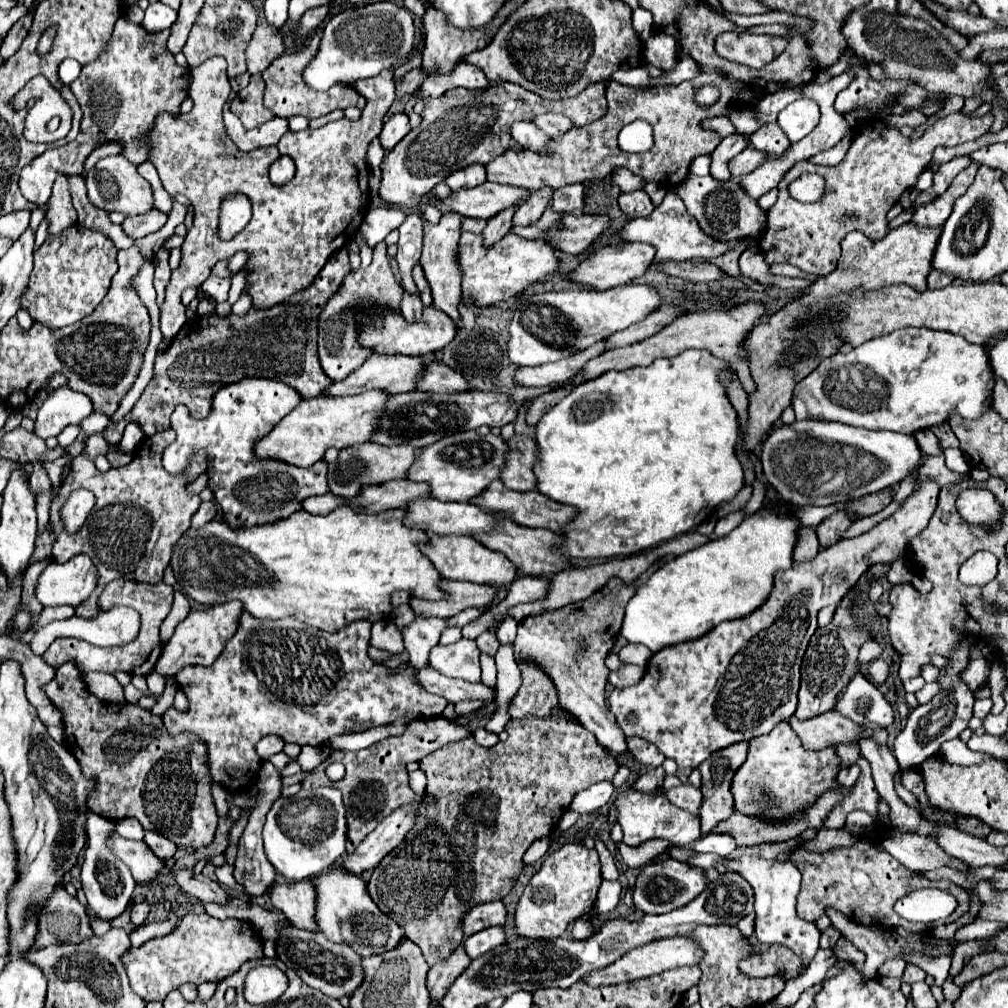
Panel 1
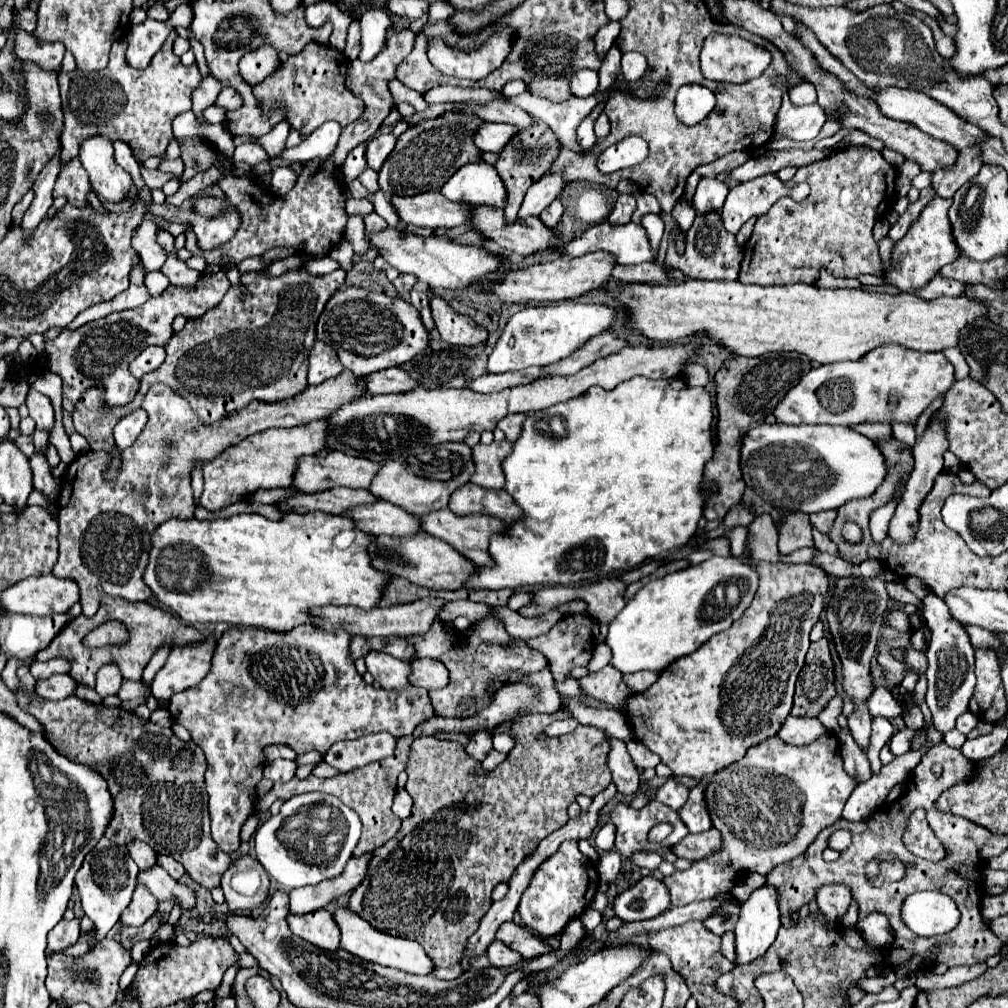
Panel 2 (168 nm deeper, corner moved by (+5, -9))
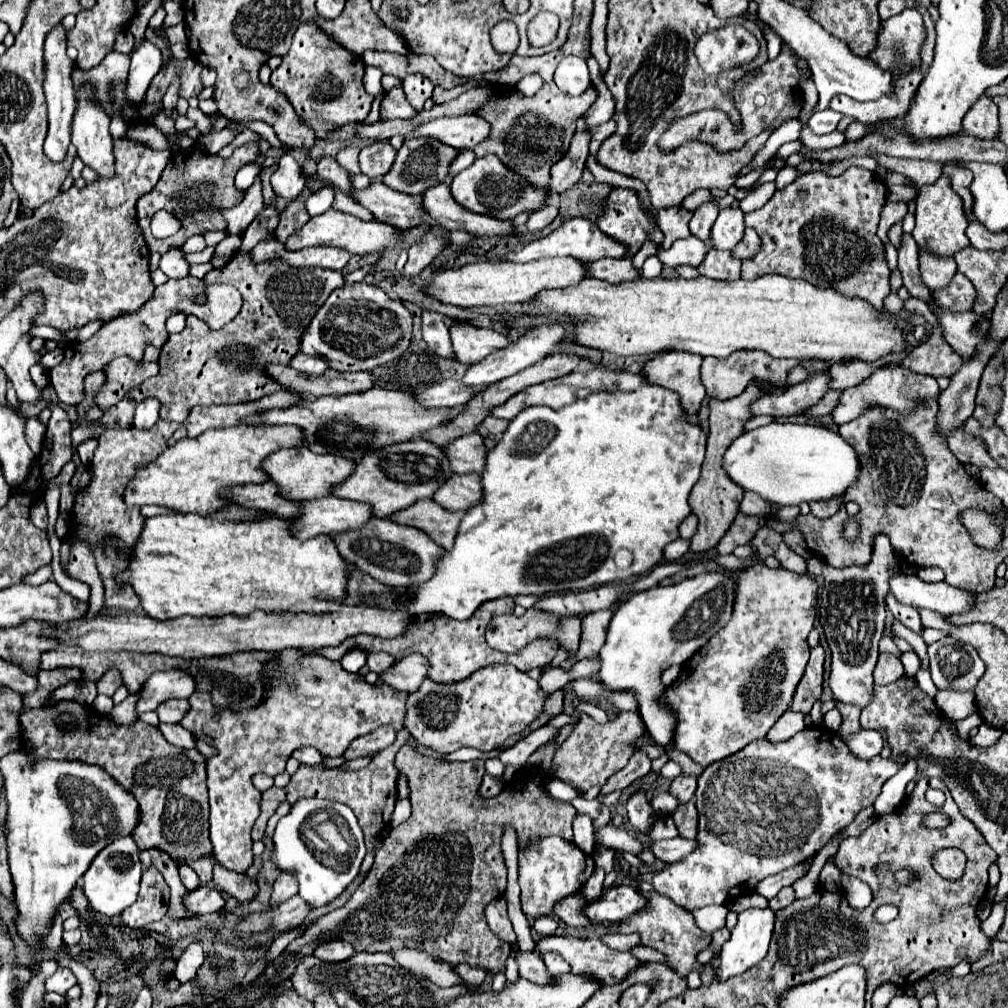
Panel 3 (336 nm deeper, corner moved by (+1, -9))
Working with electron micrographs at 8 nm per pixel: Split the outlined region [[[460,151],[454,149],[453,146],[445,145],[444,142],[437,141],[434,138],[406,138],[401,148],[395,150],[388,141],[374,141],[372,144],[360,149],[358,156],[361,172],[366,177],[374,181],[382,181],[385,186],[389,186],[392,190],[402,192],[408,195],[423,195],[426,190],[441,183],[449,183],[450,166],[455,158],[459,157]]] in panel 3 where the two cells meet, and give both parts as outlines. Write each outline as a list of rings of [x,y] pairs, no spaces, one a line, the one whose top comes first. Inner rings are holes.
[[[406,138],[401,148],[397,151],[395,161],[387,174],[382,176],[382,183],[392,190],[408,195],[423,195],[426,190],[441,183],[449,183],[450,166],[460,151],[453,146],[434,138]]]
[[[374,141],[360,149],[358,156],[361,172],[374,181],[382,181],[395,161],[397,151],[388,141]]]

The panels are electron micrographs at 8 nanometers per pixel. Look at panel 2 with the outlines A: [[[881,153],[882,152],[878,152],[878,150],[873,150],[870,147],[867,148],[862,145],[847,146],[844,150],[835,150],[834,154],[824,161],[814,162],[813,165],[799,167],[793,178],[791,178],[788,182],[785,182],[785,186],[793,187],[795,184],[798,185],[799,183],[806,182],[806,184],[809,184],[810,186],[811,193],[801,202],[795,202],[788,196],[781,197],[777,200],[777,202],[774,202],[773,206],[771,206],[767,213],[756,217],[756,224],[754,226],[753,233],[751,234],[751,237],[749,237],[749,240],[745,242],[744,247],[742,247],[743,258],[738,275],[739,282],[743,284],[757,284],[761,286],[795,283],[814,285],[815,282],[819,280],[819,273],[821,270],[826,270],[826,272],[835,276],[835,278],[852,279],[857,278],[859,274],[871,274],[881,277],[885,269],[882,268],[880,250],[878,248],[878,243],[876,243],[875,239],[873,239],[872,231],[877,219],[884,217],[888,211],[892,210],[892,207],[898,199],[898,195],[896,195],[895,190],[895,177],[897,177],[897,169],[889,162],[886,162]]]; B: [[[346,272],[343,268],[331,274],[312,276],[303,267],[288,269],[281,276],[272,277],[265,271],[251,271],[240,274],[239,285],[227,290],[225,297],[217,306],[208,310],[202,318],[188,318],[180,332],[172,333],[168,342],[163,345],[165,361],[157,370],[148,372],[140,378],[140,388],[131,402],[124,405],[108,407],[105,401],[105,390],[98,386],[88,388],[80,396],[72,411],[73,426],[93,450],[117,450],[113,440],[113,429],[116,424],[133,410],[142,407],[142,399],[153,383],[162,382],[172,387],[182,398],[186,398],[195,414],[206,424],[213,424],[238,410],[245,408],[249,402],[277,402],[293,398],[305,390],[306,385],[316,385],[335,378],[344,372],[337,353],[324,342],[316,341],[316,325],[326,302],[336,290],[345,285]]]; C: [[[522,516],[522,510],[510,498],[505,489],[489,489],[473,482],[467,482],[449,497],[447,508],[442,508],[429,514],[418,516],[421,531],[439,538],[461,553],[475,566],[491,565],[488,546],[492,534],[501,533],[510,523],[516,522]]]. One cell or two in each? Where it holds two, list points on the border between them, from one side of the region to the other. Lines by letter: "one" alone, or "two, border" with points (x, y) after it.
A: one
B: two, border (316, 341), (308, 351), (306, 367), (308, 384)
C: two, border (447, 507), (457, 514), (484, 513), (492, 515), (508, 524)

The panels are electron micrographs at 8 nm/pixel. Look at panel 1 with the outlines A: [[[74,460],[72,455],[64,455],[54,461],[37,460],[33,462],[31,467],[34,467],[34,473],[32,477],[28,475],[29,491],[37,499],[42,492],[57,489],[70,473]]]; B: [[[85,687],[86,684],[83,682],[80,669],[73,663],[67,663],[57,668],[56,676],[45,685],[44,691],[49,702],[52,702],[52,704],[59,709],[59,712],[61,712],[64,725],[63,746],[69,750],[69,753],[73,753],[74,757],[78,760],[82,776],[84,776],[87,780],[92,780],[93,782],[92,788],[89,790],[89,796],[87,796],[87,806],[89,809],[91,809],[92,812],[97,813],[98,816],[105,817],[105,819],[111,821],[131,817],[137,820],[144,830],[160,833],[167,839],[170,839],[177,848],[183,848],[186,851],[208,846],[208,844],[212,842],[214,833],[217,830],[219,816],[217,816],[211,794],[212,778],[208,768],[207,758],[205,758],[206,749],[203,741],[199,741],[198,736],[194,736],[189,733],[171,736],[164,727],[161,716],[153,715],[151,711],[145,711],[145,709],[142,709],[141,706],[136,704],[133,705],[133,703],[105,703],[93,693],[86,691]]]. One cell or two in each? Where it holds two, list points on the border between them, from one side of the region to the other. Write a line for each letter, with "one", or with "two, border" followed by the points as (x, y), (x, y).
A: two, border (43, 462), (44, 470), (54, 489)
B: one

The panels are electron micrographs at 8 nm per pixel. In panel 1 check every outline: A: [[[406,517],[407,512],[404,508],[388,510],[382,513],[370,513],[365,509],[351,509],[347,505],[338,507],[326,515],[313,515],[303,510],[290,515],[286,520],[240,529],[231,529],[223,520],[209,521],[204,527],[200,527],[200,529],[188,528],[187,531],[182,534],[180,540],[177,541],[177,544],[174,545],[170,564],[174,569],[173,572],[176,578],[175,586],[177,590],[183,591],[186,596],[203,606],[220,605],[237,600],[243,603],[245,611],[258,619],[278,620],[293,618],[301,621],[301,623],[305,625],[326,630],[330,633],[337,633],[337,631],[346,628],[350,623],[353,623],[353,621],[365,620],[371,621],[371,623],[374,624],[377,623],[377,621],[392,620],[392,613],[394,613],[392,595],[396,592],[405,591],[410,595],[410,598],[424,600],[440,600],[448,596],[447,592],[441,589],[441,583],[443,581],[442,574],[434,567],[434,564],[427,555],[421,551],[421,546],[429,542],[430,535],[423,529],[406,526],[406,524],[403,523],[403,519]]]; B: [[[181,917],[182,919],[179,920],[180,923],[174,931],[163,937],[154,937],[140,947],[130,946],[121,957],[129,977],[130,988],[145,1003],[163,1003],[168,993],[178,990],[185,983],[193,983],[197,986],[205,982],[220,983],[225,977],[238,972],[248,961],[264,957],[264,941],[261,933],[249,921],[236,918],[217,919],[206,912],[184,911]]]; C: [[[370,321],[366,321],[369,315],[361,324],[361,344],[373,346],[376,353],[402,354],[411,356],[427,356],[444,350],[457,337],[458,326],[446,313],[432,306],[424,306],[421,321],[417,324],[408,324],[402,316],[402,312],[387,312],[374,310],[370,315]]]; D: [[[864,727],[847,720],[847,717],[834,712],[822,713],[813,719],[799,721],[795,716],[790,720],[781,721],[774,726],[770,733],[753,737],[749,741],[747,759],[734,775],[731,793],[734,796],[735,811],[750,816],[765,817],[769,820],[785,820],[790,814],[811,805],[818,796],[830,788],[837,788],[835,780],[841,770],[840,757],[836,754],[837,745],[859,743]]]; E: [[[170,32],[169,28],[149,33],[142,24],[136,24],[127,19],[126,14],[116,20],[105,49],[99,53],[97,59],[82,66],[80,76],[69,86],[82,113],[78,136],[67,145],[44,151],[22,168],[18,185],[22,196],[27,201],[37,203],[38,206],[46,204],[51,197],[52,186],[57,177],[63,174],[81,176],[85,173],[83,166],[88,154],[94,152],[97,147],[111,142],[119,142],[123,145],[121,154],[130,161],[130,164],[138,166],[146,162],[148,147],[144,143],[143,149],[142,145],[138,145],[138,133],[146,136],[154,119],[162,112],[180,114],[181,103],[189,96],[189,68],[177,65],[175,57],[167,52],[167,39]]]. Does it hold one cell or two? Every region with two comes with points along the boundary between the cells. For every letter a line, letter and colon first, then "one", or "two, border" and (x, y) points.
A: one
B: one
C: one
D: two, border (788, 722), (804, 749), (835, 748)
E: one

